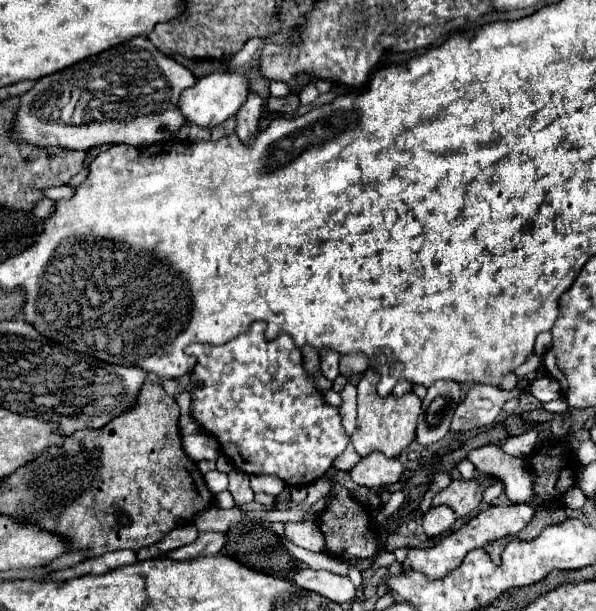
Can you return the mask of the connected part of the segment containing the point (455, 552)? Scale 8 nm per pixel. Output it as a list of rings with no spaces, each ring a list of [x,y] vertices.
[[[510,504],[510,506],[490,506],[488,510],[482,510],[478,516],[474,516],[470,522],[466,522],[462,528],[450,532],[446,538],[442,538],[438,544],[430,546],[430,548],[410,548],[408,556],[402,564],[404,572],[422,572],[424,576],[432,578],[432,580],[440,580],[444,578],[448,572],[456,570],[464,556],[476,548],[484,548],[486,544],[500,540],[500,538],[508,538],[508,536],[516,536],[522,528],[526,528],[530,524],[530,520],[534,518],[534,508],[530,504]]]

